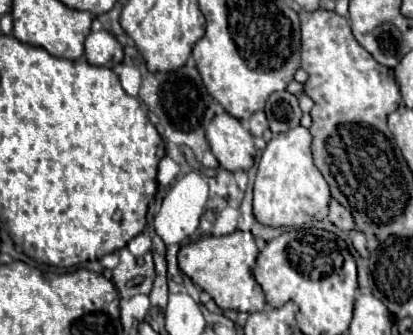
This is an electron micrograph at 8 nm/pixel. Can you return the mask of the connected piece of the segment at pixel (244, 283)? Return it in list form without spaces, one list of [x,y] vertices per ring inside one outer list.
[[[234,231],[234,233],[222,235],[222,237],[208,235],[208,237],[198,239],[196,243],[182,245],[178,251],[178,267],[202,291],[206,291],[220,309],[254,313],[254,311],[262,311],[266,305],[264,291],[252,275],[256,255],[258,255],[258,247],[254,243],[252,233]]]

